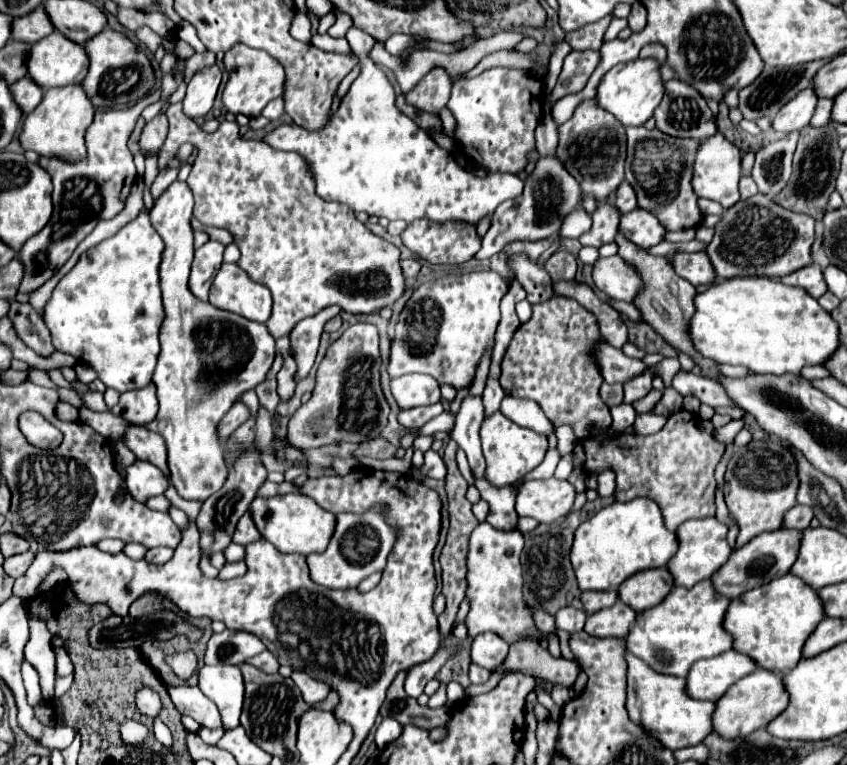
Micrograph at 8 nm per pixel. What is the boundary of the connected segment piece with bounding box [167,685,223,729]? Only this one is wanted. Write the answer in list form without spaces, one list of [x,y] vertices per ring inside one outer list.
[[[167,687],[177,711],[181,715],[189,715],[193,717],[199,725],[203,727],[223,727],[221,721],[221,713],[215,707],[215,703],[211,699],[207,699],[199,687]]]

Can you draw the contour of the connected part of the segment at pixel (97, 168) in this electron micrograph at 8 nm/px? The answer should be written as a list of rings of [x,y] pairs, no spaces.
[[[157,89],[147,97],[138,100],[133,107],[127,109],[111,109],[97,111],[95,121],[87,129],[87,157],[75,163],[41,157],[39,165],[53,179],[53,215],[39,231],[25,243],[19,251],[19,259],[25,265],[25,275],[19,291],[35,291],[39,289],[53,273],[71,257],[75,247],[93,231],[99,219],[113,219],[125,207],[125,199],[131,191],[131,185],[137,179],[137,169],[133,163],[133,155],[127,149],[127,139],[135,127],[137,117],[146,106],[160,100],[161,90]]]

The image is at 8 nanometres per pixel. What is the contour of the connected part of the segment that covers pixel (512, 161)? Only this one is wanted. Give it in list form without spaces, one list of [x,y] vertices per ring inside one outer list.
[[[491,67],[477,77],[453,83],[451,99],[447,107],[455,117],[453,137],[461,143],[463,151],[471,159],[475,149],[479,159],[471,159],[475,165],[489,173],[521,173],[529,165],[529,153],[535,151],[535,127],[543,117],[543,81],[523,69]]]

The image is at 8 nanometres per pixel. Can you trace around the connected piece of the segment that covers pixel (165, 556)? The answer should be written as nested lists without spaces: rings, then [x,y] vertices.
[[[155,547],[155,549],[147,551],[145,559],[149,563],[167,563],[171,559],[171,555],[173,555],[173,549],[169,549],[169,547]]]

